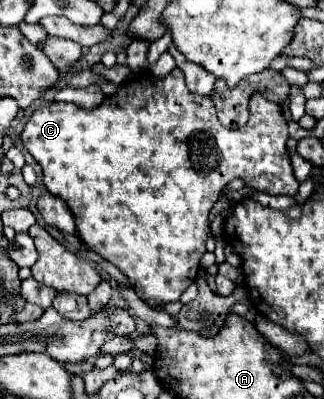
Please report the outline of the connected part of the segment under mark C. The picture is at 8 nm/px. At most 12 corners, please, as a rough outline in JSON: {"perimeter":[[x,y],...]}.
{"perimeter":[[184,73],[20,135],[80,239],[178,301],[236,177],[298,191],[280,105],[226,129]]}

